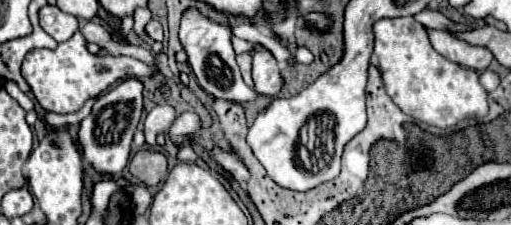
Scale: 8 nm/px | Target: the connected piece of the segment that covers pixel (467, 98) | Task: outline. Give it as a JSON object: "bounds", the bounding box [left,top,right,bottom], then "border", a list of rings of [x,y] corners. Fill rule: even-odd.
{"bounds":[373,17,487,129],"border":[[[413,17],[379,19],[373,25],[373,31],[375,55],[379,59],[383,85],[387,89],[387,95],[395,101],[395,105],[399,105],[403,113],[441,129],[455,127],[465,119],[487,115],[487,91],[479,83],[477,71],[461,67],[439,55],[429,43],[427,29]]]}

